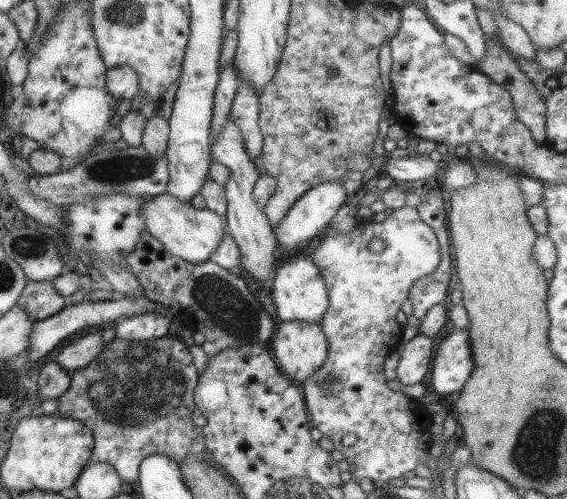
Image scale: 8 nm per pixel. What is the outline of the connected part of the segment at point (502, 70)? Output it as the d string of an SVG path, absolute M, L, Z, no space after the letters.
M498 35L489 37L485 56L482 61L478 61L475 72L488 76L494 83L501 85L510 94L516 120L520 121L530 131L532 140L536 144L542 145L547 138L546 118L544 118L546 106L544 106L543 97L534 89L532 82L519 70L508 50L497 43L497 37Z

